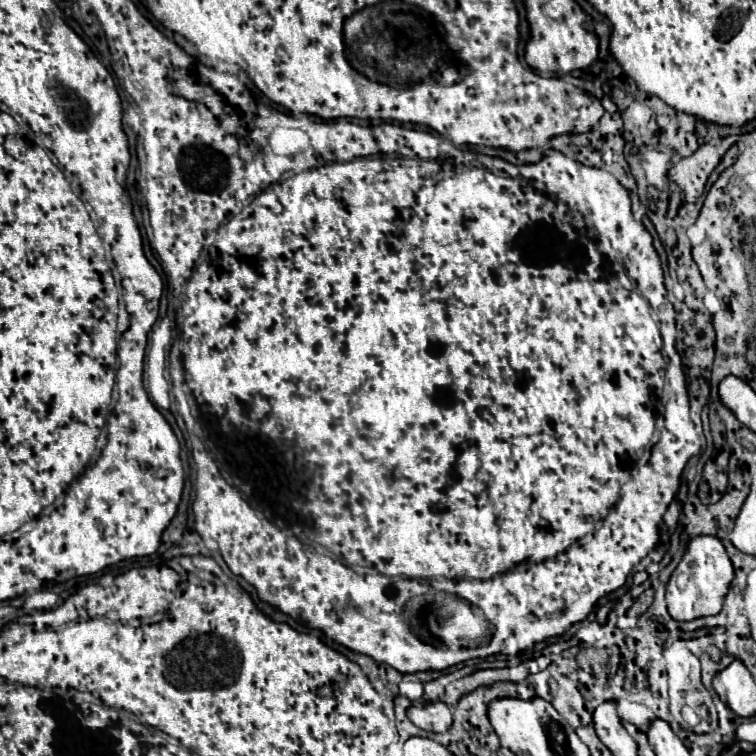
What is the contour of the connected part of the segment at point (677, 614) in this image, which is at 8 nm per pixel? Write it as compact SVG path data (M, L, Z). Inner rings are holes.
M696 536L684 554L684 562L690 566L690 582L694 584L696 600L682 600L682 606L668 606L668 612L674 620L694 620L702 616L712 616L722 610L724 596L728 594L730 582L734 578L732 562L726 554L724 544L716 536Z

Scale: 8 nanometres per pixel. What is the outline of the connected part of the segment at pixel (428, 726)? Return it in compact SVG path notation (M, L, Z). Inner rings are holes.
M428 702L420 706L410 706L406 716L412 724L426 732L446 732L452 724L452 710L444 702Z

